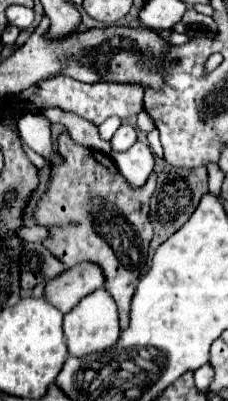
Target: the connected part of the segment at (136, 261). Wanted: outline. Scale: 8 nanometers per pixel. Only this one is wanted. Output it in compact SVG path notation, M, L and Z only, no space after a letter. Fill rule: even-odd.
M71 148L65 152L65 164L51 166L49 186L33 214L35 224L45 226L49 232L43 246L65 266L71 268L83 260L91 260L103 268L105 288L117 304L121 328L127 328L131 296L147 262L147 248L153 238L149 200L155 192L155 178L153 172L145 188L135 194L119 180L107 154L91 148ZM125 200L127 204L123 204Z

